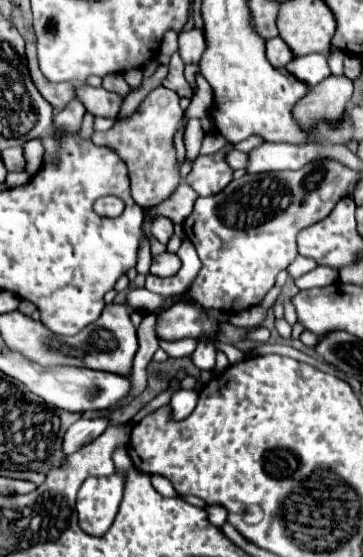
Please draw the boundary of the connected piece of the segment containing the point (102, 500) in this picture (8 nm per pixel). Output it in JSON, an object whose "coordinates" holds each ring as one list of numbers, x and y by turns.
{"coordinates":[[117,449,113,461,117,473,105,478,89,477,77,495,79,525,89,535,103,535,111,527,123,499,127,471,133,469,125,449]]}

